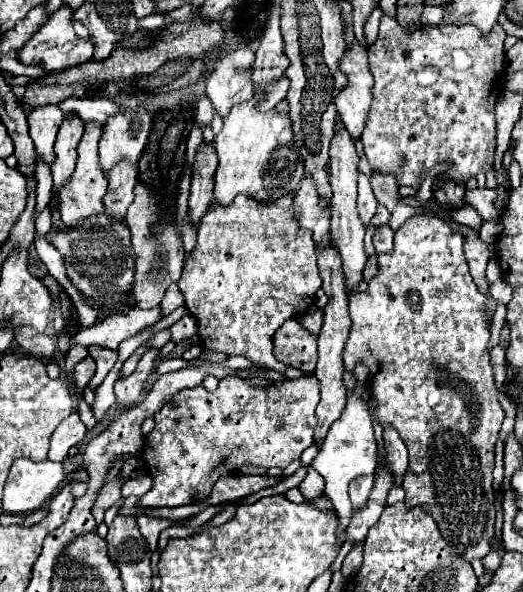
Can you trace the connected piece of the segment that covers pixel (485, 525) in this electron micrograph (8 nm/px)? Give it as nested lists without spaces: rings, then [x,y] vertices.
[[[415,215],[399,231],[395,231],[395,249],[391,253],[381,253],[377,257],[379,271],[369,281],[367,291],[351,293],[351,297],[349,297],[349,313],[351,313],[353,325],[349,329],[347,341],[345,341],[343,361],[345,361],[345,367],[351,371],[355,369],[357,359],[363,361],[371,369],[369,385],[371,385],[373,395],[377,399],[377,407],[373,413],[383,427],[393,425],[409,449],[409,467],[403,477],[403,483],[401,483],[401,487],[405,489],[405,505],[407,507],[421,505],[423,509],[427,509],[431,513],[431,517],[437,521],[439,531],[443,533],[445,541],[451,543],[451,549],[461,553],[467,561],[473,561],[475,557],[485,557],[491,549],[489,541],[493,537],[493,527],[495,527],[495,505],[493,505],[495,493],[491,487],[493,485],[493,465],[495,465],[495,443],[497,443],[497,435],[499,435],[505,413],[497,401],[497,389],[495,389],[493,369],[491,369],[489,351],[487,351],[487,343],[491,337],[489,335],[489,321],[485,319],[485,311],[483,311],[487,307],[489,313],[493,313],[497,301],[487,299],[473,283],[473,277],[469,275],[469,265],[467,265],[467,259],[463,253],[463,243],[465,243],[465,237],[461,231],[453,231],[447,221],[431,217],[431,215]]]

